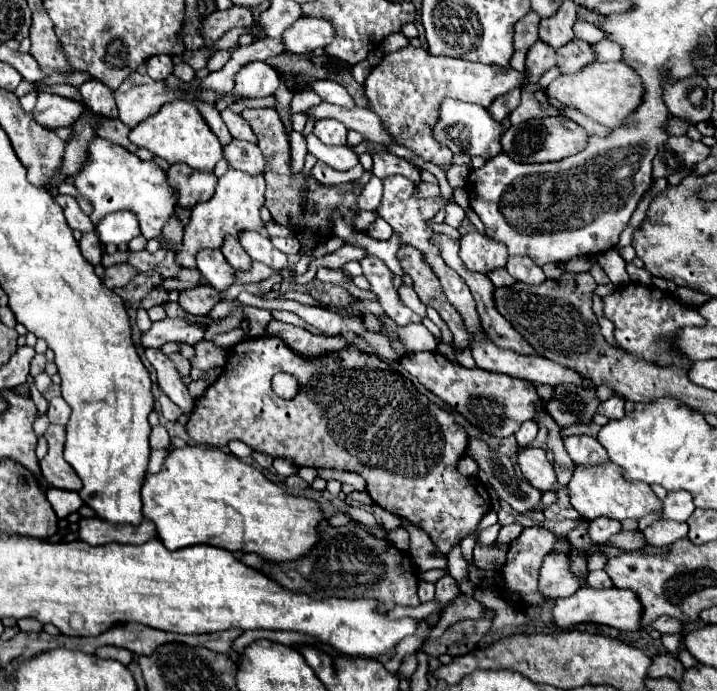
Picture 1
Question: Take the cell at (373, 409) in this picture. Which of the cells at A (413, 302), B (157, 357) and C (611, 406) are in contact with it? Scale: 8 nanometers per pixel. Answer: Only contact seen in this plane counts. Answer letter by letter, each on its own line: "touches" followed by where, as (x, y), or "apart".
A: apart
B: touches (192, 408)
C: apart

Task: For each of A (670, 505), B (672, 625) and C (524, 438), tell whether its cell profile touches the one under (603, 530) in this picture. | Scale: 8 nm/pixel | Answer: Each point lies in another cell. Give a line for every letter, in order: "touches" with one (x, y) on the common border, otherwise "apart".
A: apart
B: apart
C: apart

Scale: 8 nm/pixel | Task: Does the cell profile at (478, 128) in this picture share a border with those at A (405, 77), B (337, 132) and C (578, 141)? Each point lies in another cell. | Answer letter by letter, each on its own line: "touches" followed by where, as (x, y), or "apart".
A: touches (439, 118)
B: apart
C: touches (501, 142)

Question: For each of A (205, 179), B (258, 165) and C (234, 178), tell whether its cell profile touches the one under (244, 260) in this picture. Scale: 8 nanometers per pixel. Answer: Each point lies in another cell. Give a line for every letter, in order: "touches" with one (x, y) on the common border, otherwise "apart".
A: apart
B: apart
C: touches (226, 238)

